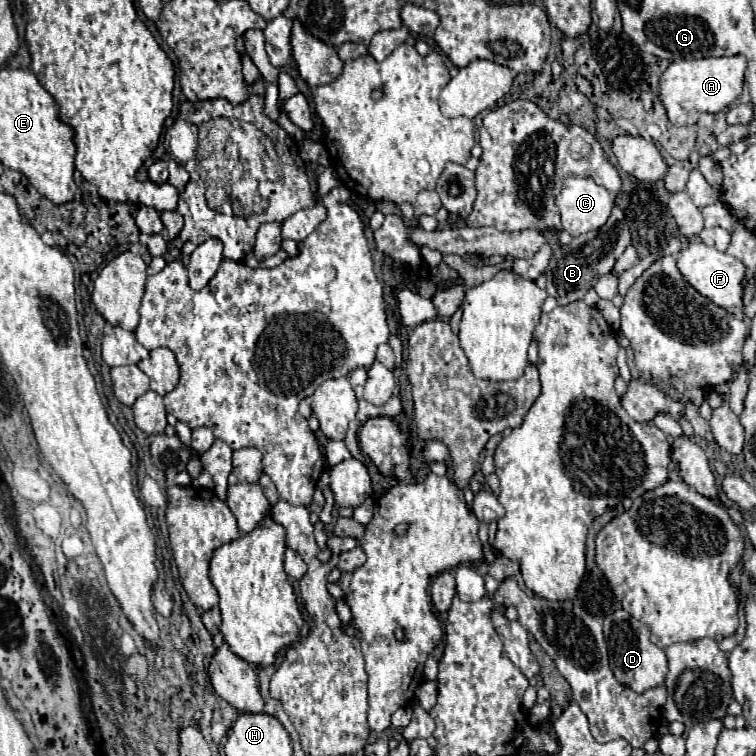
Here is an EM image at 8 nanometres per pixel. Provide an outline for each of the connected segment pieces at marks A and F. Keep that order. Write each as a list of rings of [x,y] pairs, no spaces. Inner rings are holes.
[[[730,56],[730,58],[685,59],[672,62],[666,72],[660,76],[658,92],[662,106],[668,114],[668,120],[674,126],[690,126],[694,124],[694,114],[716,114],[726,110],[742,92],[744,84],[746,58]]]
[[[690,242],[688,248],[684,248],[678,256],[676,256],[678,268],[682,272],[682,276],[708,300],[712,300],[716,306],[726,308],[726,310],[736,310],[742,308],[742,280],[746,276],[746,266],[726,254],[716,250],[714,246],[706,246],[702,242]]]

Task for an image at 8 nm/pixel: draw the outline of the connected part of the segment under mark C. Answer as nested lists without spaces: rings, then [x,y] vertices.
[[[570,176],[564,180],[564,186],[556,196],[556,206],[562,216],[562,228],[570,236],[580,236],[606,224],[614,198],[594,180]]]

